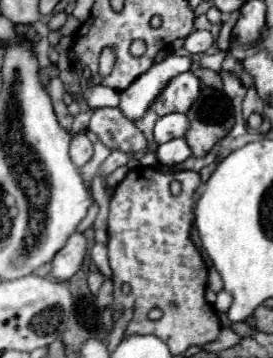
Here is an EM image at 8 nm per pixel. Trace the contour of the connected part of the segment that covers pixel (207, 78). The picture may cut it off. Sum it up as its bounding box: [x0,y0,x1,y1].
[195,69,221,89]

